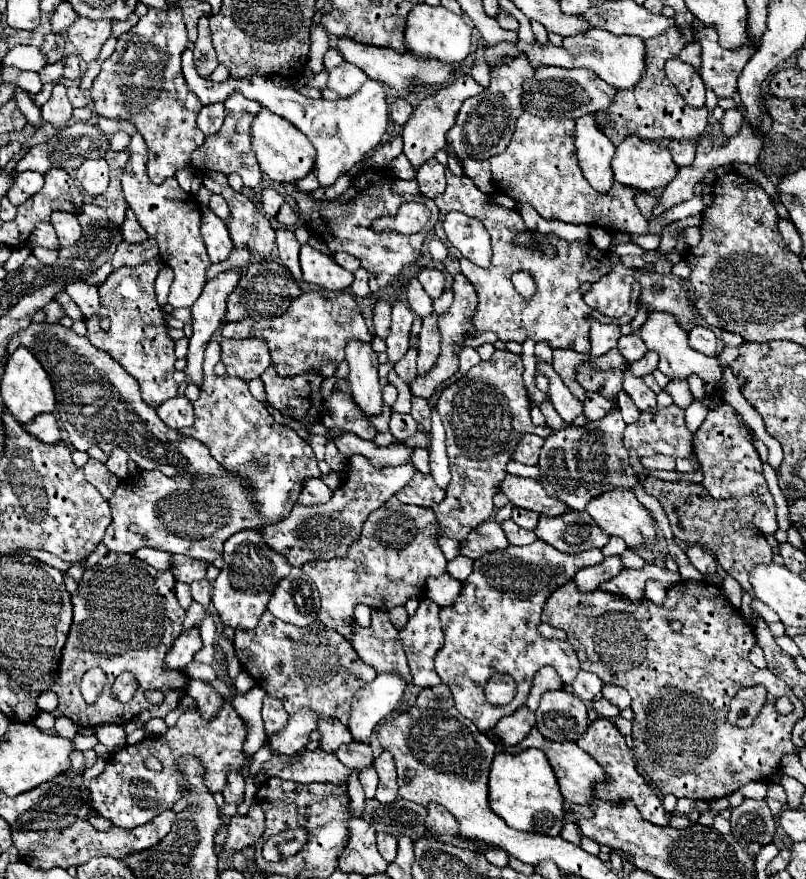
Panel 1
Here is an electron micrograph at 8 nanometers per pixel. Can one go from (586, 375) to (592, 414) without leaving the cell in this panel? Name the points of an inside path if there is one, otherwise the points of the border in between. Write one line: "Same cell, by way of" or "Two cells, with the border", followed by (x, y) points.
Two cells, with the border (586, 393), (597, 393), (601, 396), (604, 396), (605, 398), (608, 398), (609, 400), (616, 402)

